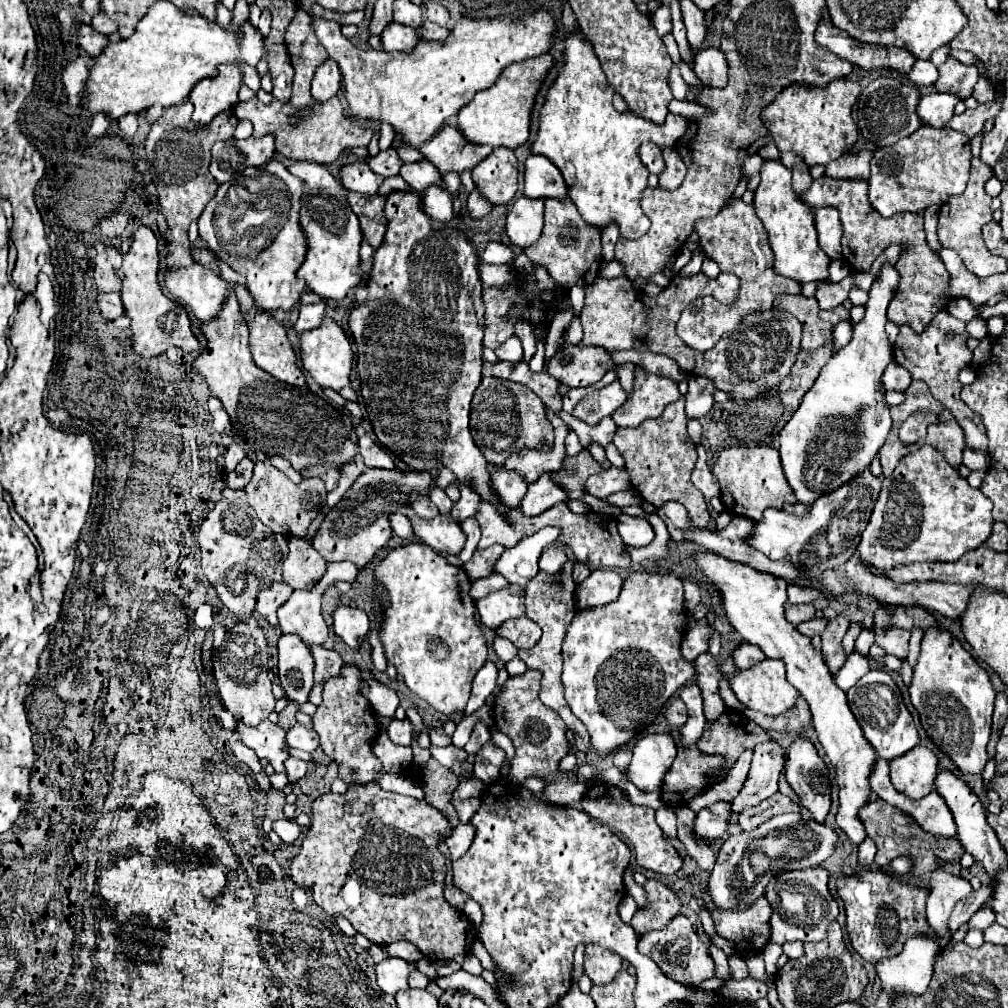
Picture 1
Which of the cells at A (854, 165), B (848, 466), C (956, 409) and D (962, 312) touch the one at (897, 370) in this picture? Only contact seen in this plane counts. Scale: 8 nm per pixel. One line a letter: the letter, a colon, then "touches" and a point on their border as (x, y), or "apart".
A: apart
B: touches (882, 376)
C: touches (904, 367)
D: apart

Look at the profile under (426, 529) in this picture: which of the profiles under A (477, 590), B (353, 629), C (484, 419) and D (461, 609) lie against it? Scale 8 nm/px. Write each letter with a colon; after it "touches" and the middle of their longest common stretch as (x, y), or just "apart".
A: apart
B: apart
C: apart
D: touches (426, 545)

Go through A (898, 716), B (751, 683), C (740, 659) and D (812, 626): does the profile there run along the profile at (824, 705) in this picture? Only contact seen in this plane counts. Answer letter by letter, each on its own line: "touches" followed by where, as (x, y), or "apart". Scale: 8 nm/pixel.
A: touches (859, 725)
B: touches (785, 672)
C: touches (757, 646)
D: touches (802, 634)

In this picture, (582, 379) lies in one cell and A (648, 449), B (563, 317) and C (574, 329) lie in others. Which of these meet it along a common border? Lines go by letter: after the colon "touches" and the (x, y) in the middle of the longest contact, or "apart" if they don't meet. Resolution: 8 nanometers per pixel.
A: apart
B: touches (552, 357)
C: touches (572, 344)

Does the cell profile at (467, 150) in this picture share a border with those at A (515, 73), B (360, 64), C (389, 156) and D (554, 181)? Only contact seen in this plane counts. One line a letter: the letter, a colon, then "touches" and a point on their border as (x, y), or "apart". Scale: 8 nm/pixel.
A: touches (469, 139)
B: touches (433, 135)
C: apart
D: apart

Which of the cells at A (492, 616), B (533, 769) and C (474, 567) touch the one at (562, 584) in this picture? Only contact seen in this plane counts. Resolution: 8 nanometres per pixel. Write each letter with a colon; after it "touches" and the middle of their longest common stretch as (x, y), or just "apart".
A: touches (523, 601)
B: touches (544, 703)
C: apart

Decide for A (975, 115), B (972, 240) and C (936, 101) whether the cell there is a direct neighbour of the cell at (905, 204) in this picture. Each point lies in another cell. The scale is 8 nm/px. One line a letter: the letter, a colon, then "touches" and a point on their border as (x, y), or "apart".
A: touches (958, 131)
B: touches (965, 187)
C: touches (934, 127)

